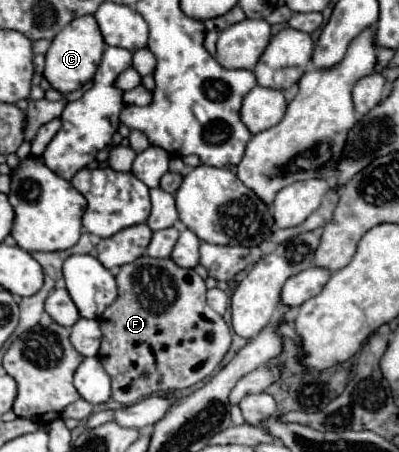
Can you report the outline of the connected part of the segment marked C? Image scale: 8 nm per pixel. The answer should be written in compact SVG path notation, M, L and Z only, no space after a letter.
M85 16L85 18L75 18L69 26L65 26L65 30L61 30L61 34L57 34L57 38L53 40L51 48L45 54L45 78L49 80L49 84L59 90L61 94L73 92L73 90L81 90L95 74L101 56L105 50L105 40L99 32L97 20L93 16Z

